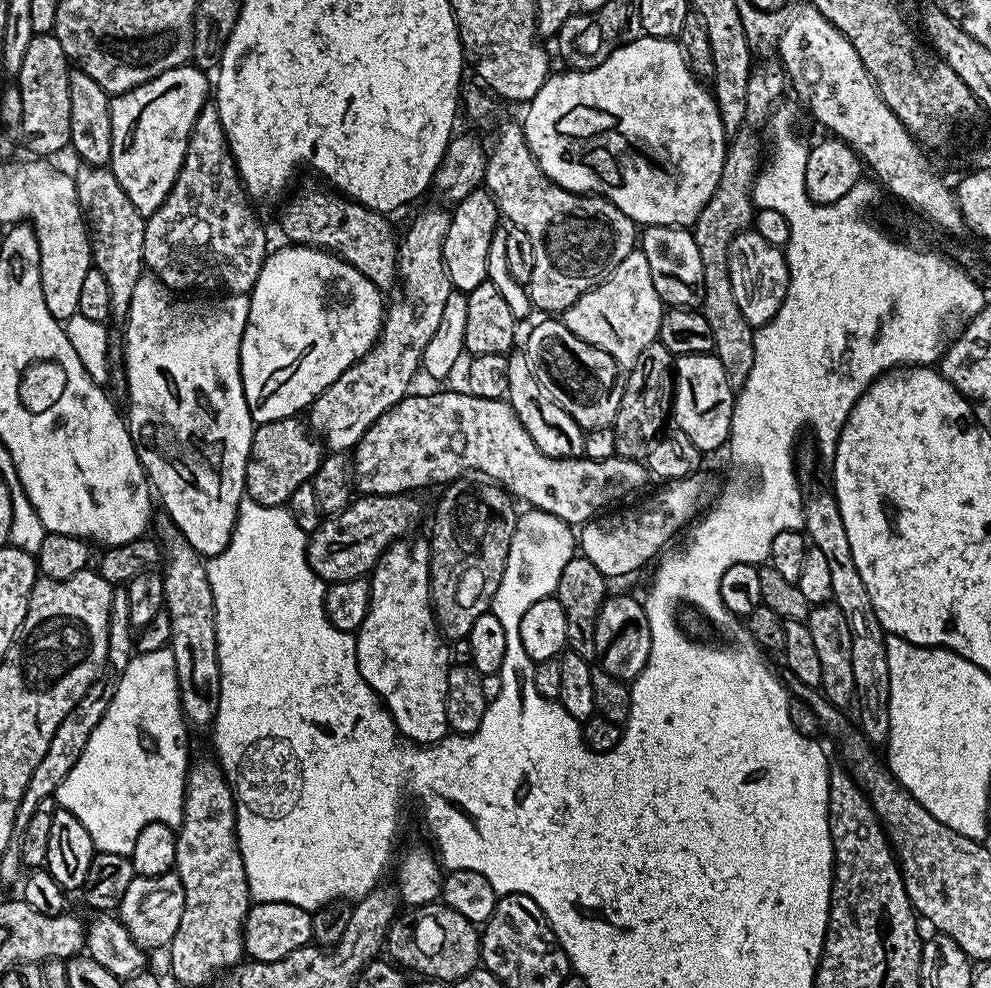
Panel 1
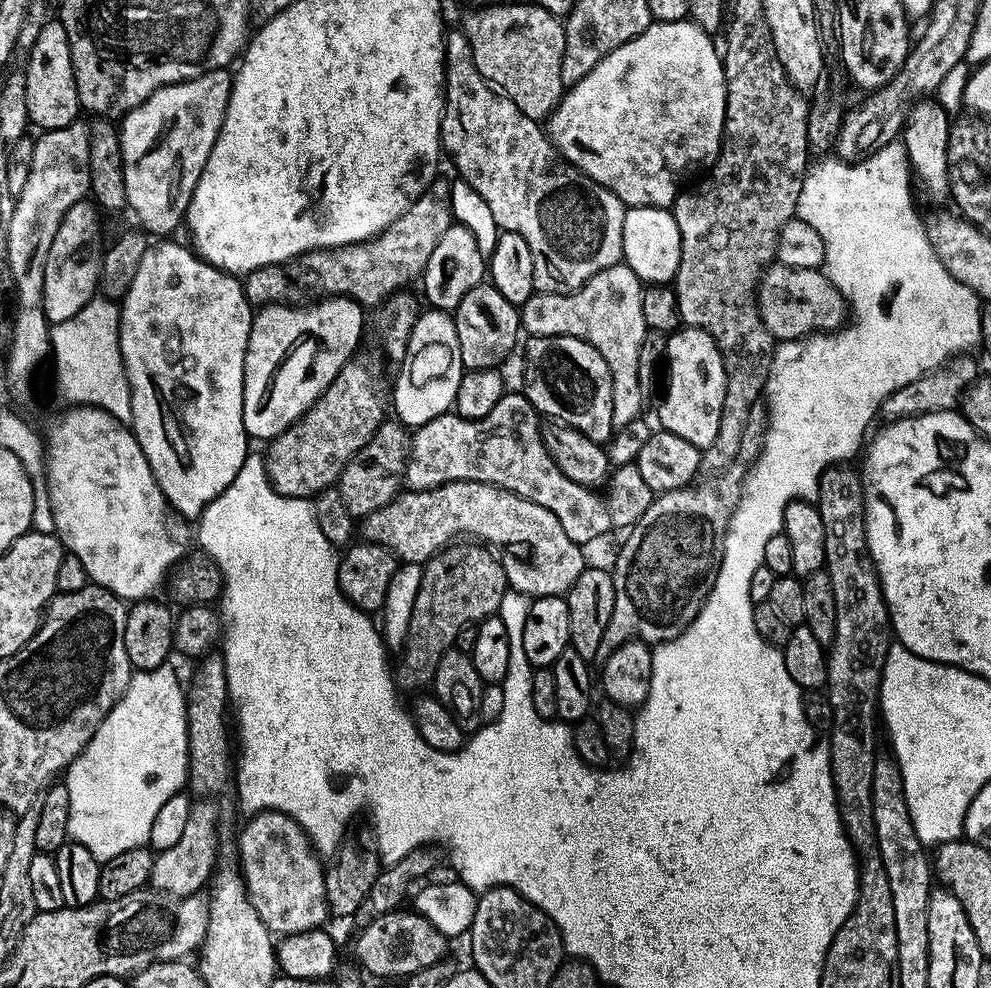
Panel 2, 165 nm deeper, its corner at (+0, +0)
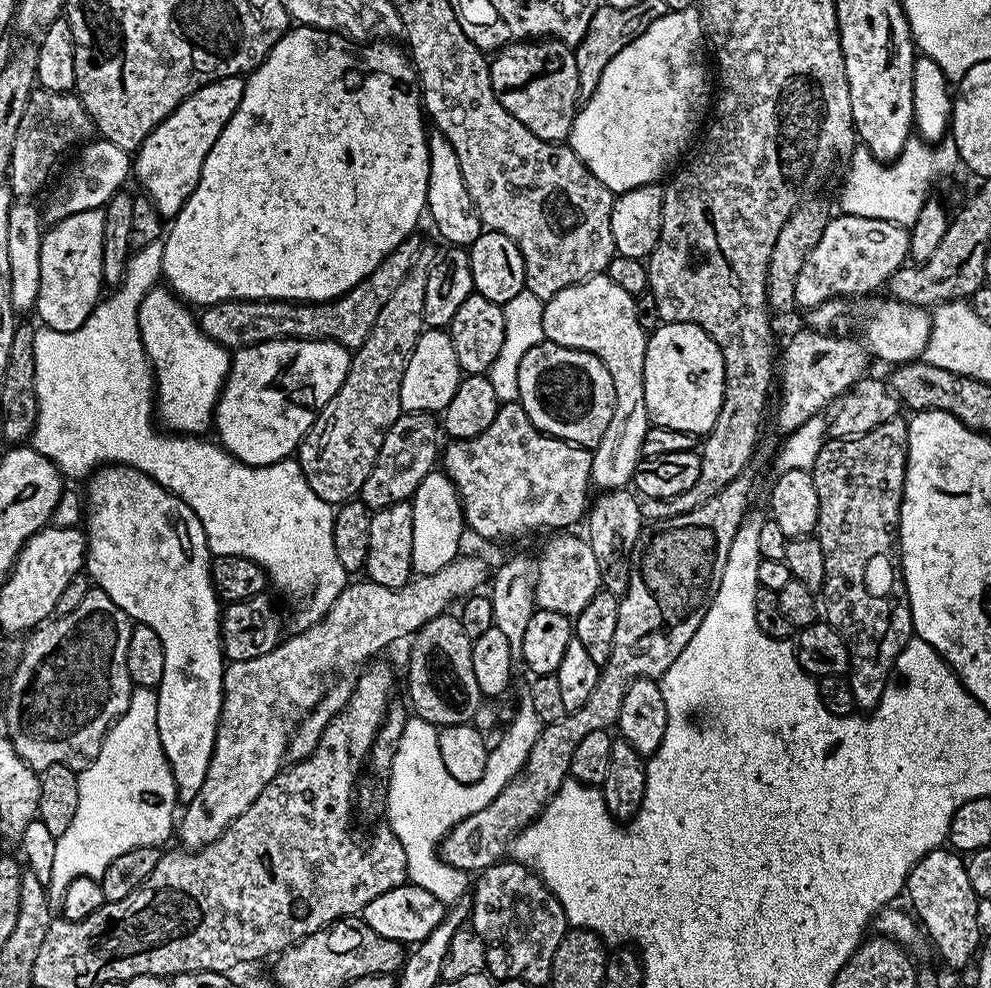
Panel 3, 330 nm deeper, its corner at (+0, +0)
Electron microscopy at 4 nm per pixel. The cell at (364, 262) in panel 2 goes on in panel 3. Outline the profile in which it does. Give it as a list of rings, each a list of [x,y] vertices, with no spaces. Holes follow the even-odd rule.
[[[413,234],[403,240],[358,286],[331,302],[293,302],[291,300],[223,300],[209,304],[199,313],[198,323],[209,336],[213,336],[229,350],[261,344],[267,340],[333,340],[344,348],[355,350],[366,342],[382,306],[394,294],[402,278],[410,274],[422,241]]]

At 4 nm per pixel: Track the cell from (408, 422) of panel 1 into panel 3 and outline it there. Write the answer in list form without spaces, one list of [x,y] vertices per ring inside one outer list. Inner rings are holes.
[[[519,402],[501,403],[494,422],[490,422],[482,434],[469,440],[452,440],[449,445],[442,452],[442,471],[452,479],[452,485],[460,496],[467,527],[471,531],[473,528],[482,539],[500,540],[503,536],[520,536],[535,528],[568,530],[571,524],[579,520],[581,523],[585,519],[592,479],[592,452],[538,431]]]

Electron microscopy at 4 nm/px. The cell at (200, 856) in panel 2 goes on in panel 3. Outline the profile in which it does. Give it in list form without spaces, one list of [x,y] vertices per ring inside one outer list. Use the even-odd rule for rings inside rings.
[[[461,554],[442,566],[442,570],[416,576],[401,588],[378,586],[374,581],[364,578],[361,579],[361,584],[349,583],[342,594],[338,594],[334,606],[330,606],[323,620],[307,625],[289,640],[288,637],[281,639],[276,648],[270,650],[270,654],[262,654],[262,658],[246,658],[246,662],[227,661],[224,665],[222,710],[218,718],[210,766],[206,770],[206,782],[202,782],[198,794],[194,794],[194,798],[178,816],[178,836],[180,832],[180,840],[184,843],[181,845],[188,850],[199,850],[217,840],[228,829],[230,822],[247,810],[258,798],[258,794],[262,794],[262,790],[266,790],[266,786],[282,771],[288,756],[290,729],[320,703],[326,691],[326,683],[320,676],[326,675],[328,668],[344,668],[347,664],[363,665],[379,657],[376,655],[387,644],[392,644],[403,636],[411,637],[419,628],[426,626],[426,622],[445,615],[451,609],[448,607],[452,600],[463,601],[477,590],[483,589],[480,587],[483,584],[485,587],[489,576],[490,568],[488,572],[488,564],[482,557]]]

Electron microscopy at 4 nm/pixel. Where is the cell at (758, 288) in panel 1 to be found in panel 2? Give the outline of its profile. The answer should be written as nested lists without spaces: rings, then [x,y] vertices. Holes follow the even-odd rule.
[[[773,262],[760,277],[756,294],[760,317],[777,341],[800,340],[814,332],[835,332],[843,328],[850,308],[836,285],[828,281],[820,268],[795,268]]]

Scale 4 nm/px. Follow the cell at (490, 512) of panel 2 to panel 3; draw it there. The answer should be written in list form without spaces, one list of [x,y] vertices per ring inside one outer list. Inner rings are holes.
[[[552,534],[548,545],[540,552],[540,561],[534,564],[534,595],[537,609],[554,610],[558,614],[575,618],[585,606],[594,598],[594,594],[602,591],[598,561],[594,559],[594,550],[590,550],[587,539],[583,535],[568,536],[572,534]]]

